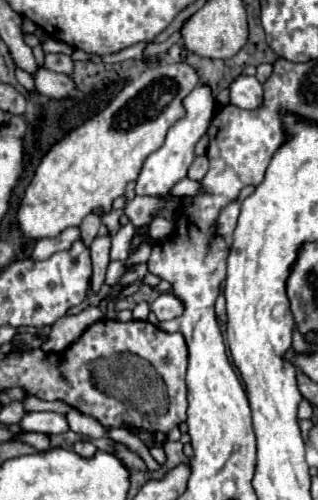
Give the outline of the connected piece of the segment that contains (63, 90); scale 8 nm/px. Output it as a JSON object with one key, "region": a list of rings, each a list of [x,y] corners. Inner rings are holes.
{"region":[[[37,67],[33,79],[35,79],[35,89],[51,99],[63,99],[63,97],[69,97],[71,91],[75,91],[71,77],[63,73],[47,71],[45,67]]]}

